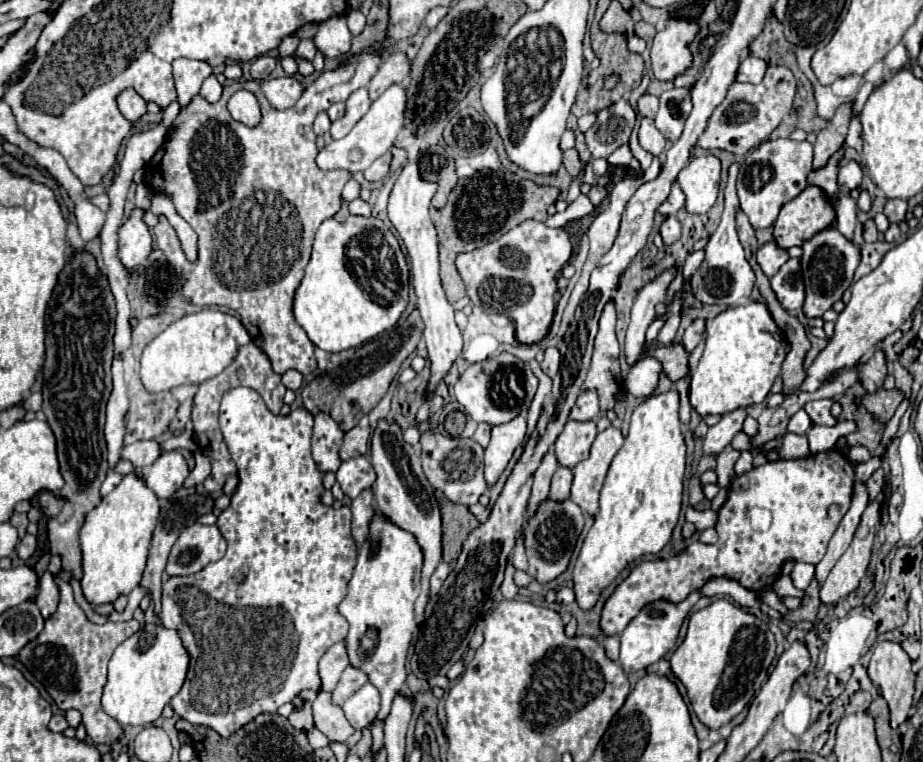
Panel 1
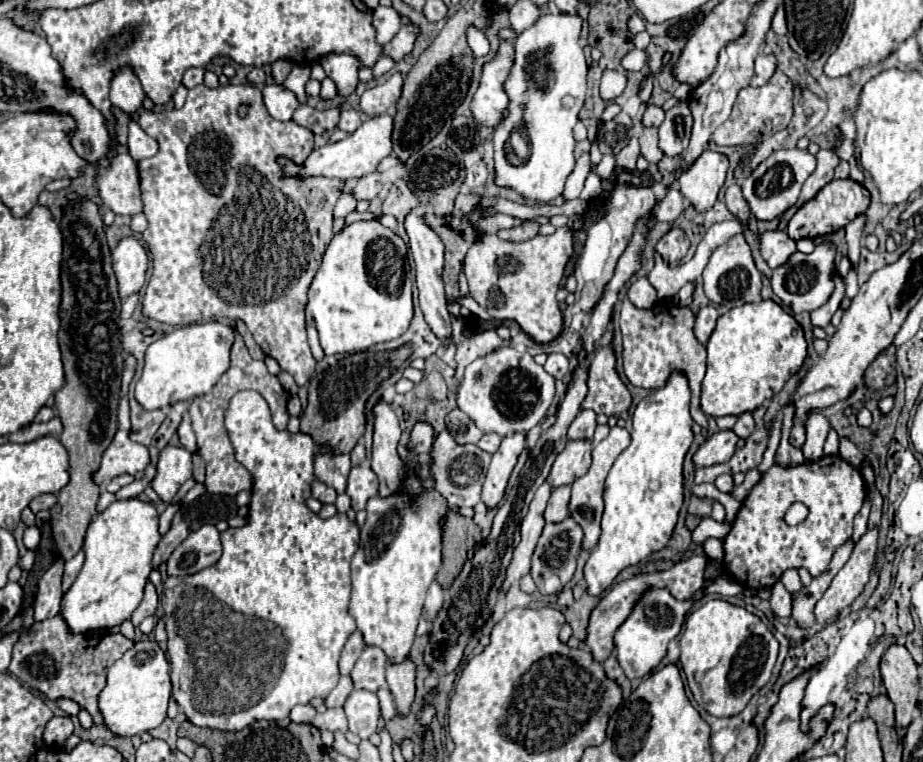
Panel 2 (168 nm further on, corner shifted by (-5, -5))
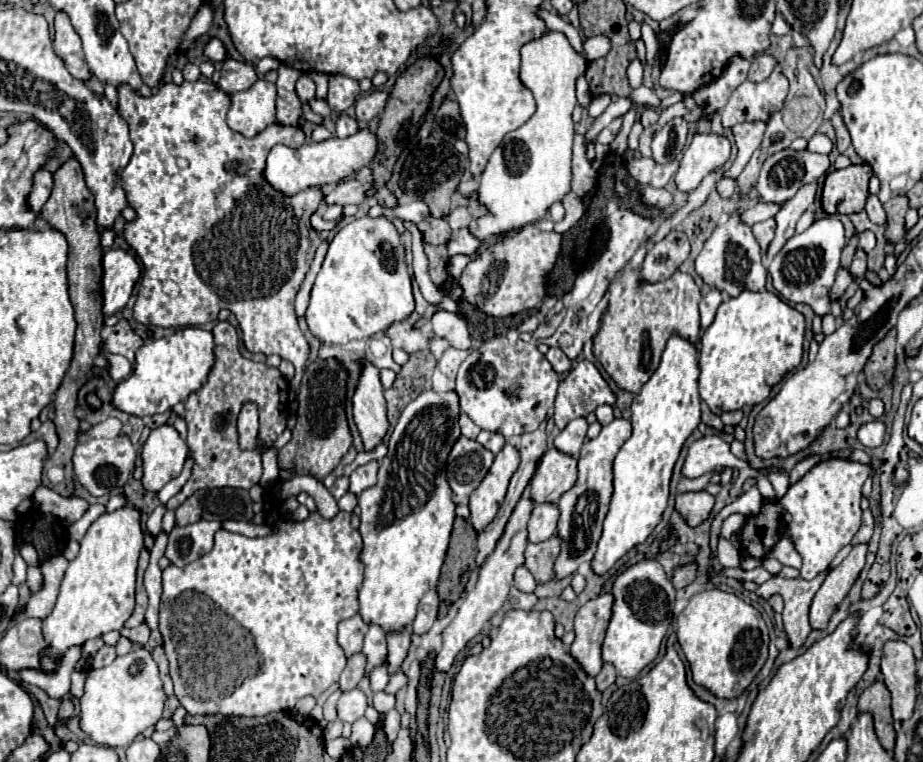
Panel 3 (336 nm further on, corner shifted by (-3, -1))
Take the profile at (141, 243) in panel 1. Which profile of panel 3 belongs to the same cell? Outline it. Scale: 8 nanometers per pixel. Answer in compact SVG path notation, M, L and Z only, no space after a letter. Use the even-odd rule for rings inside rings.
M108 248L104 252L104 316L120 312L132 296L134 284L138 282L142 268L130 250Z

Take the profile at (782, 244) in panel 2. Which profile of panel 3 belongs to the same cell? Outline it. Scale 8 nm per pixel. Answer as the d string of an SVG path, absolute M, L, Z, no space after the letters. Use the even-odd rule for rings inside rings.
M770 218L770 220L764 220L764 222L758 222L752 226L754 230L754 236L762 248L762 252L768 250L768 244L774 240L774 228L776 228L776 222Z

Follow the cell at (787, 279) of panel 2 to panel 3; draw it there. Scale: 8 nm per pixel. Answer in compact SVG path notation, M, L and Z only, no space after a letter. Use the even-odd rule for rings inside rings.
M826 216L816 220L806 232L794 234L784 248L774 256L768 272L772 276L774 288L788 302L804 302L816 314L824 316L830 312L830 290L836 278L836 270L840 266L840 254L844 248L844 226L838 218Z

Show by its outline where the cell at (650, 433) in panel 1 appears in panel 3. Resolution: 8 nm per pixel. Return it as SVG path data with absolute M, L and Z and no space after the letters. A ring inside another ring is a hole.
M672 336L662 354L662 362L632 402L632 436L622 444L614 460L614 494L604 520L602 538L592 558L596 576L604 576L626 552L646 542L660 524L668 506L672 468L686 438L700 424L698 394L698 350L692 342Z

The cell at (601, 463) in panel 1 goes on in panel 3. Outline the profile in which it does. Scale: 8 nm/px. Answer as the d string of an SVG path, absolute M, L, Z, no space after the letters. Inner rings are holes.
M616 418L608 426L602 428L598 438L584 442L580 458L578 458L578 480L558 500L558 508L560 508L558 534L564 538L564 542L562 542L562 550L560 550L556 566L554 566L556 578L570 576L578 570L578 566L582 562L592 560L592 556L596 552L596 544L602 534L602 522L608 512L610 496L612 496L612 462L614 462L614 456L620 450L620 446L630 438L630 434L632 434L630 420Z

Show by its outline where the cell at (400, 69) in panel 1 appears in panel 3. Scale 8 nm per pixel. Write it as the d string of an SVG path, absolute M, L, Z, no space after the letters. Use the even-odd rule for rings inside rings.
M370 90L366 94L362 94L358 100L356 100L356 118L358 120L364 120L364 122L370 122L372 118L380 116L384 112L384 106L388 102L388 92L386 90Z

